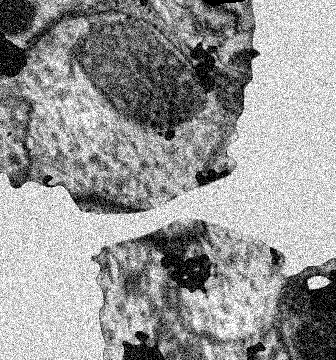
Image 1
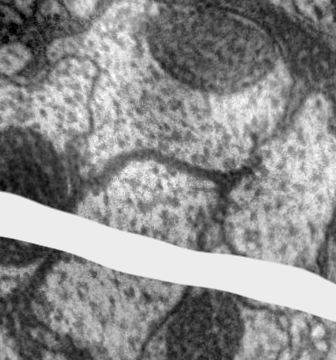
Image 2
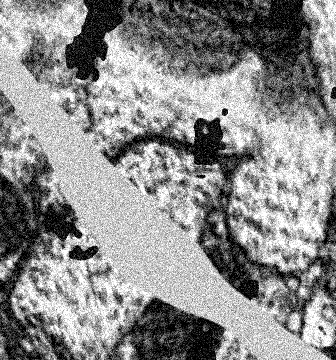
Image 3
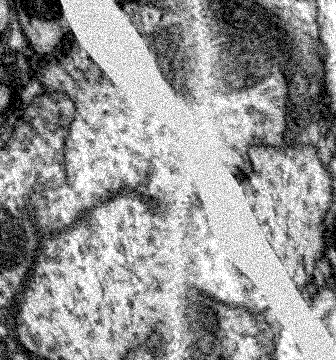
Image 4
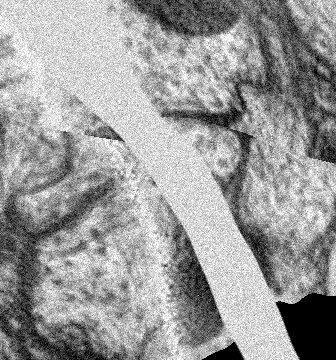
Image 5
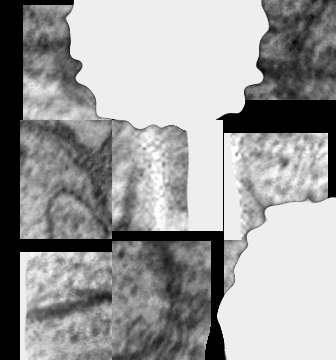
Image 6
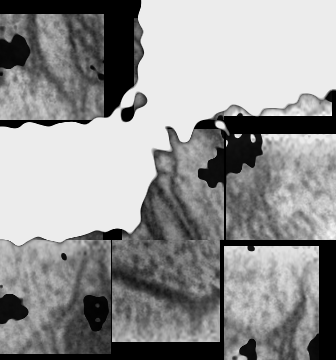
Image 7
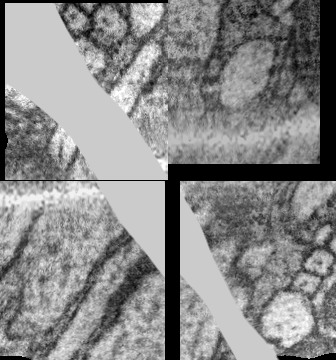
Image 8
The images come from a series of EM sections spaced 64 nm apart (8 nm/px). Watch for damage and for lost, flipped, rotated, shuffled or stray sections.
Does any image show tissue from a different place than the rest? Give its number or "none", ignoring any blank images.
8

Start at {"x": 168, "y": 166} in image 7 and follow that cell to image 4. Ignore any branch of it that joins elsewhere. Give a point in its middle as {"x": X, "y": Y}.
{"x": 305, "y": 9}

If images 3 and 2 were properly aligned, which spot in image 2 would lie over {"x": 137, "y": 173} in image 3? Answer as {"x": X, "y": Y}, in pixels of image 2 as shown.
{"x": 132, "y": 188}

